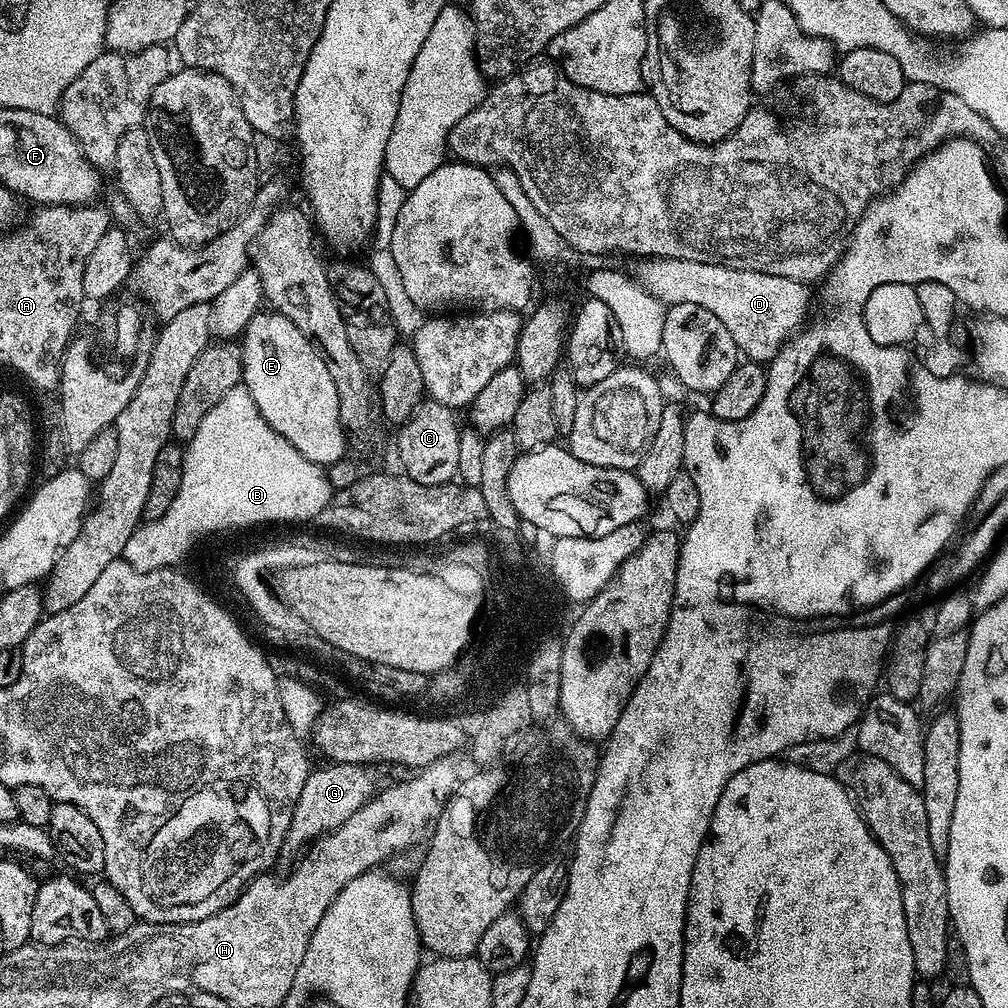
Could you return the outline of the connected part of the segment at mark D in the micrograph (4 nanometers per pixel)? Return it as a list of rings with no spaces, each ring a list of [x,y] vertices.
[[[644,258],[637,264],[640,265],[636,268],[636,276],[634,275],[635,283],[666,306],[693,304],[702,306],[702,310],[710,310],[710,314],[714,314],[718,318],[718,322],[722,322],[722,326],[726,326],[726,330],[734,338],[737,349],[743,355],[745,352],[744,356],[749,361],[771,362],[780,352],[780,347],[789,343],[793,333],[805,323],[804,315],[808,312],[809,285],[799,280],[782,278],[774,274],[762,274],[754,270],[727,268],[710,262]]]

